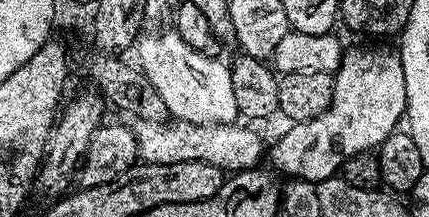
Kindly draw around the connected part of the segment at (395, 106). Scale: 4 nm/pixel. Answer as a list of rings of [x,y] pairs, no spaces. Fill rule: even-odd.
[[[347,47],[343,51],[337,72],[332,76],[328,110],[315,120],[303,120],[290,126],[290,129],[275,142],[274,149],[271,152],[269,149],[268,160],[271,160],[286,178],[328,180],[337,177],[342,164],[348,162],[348,158],[378,149],[403,123],[405,114],[406,87],[401,55],[390,48]]]

